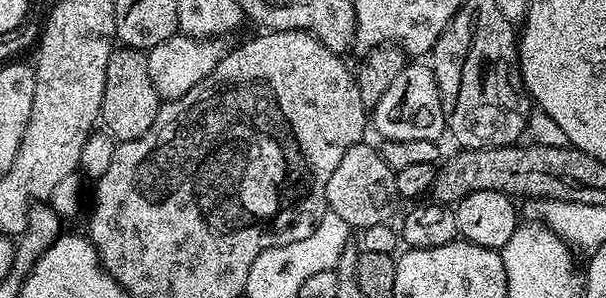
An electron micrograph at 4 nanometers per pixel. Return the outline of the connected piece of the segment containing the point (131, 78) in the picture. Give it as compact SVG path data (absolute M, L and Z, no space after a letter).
M116 47L109 54L109 66L105 70L105 94L101 124L104 124L116 137L116 141L136 140L153 126L159 113L161 101L153 82L149 82L147 57L140 49Z

